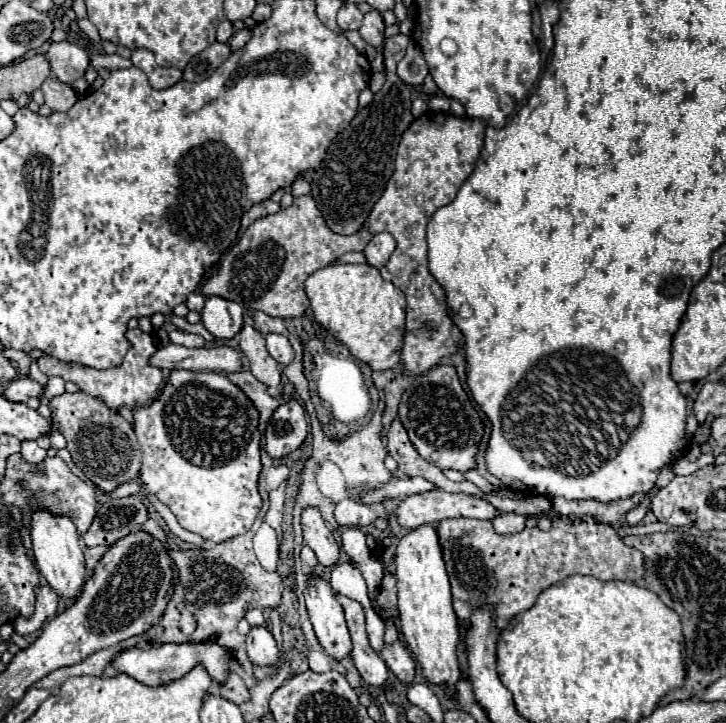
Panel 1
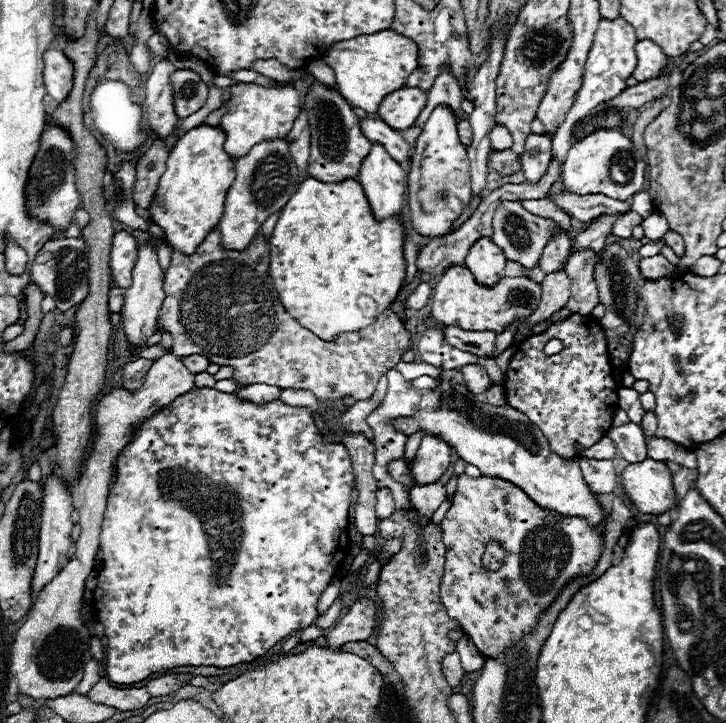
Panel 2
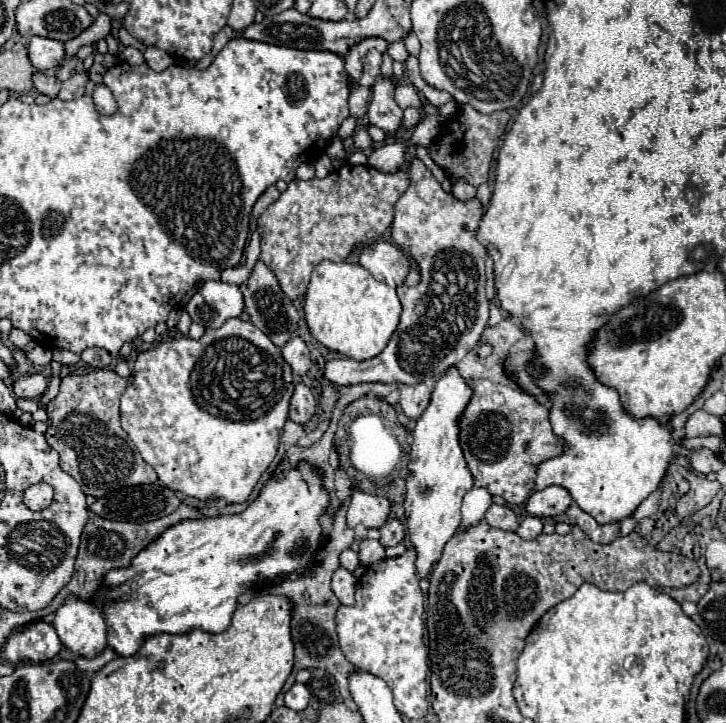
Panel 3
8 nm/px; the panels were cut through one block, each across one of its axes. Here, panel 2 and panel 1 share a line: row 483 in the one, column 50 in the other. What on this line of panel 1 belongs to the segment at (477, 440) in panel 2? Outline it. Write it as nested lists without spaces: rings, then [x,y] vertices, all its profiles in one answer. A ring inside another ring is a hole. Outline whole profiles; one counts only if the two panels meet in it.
[[[38,506],[32,512],[32,550],[34,550],[34,558],[36,558],[36,566],[40,574],[60,596],[74,598],[82,590],[86,582],[84,554],[82,554],[76,526],[70,520],[70,516],[52,514],[50,510]]]

